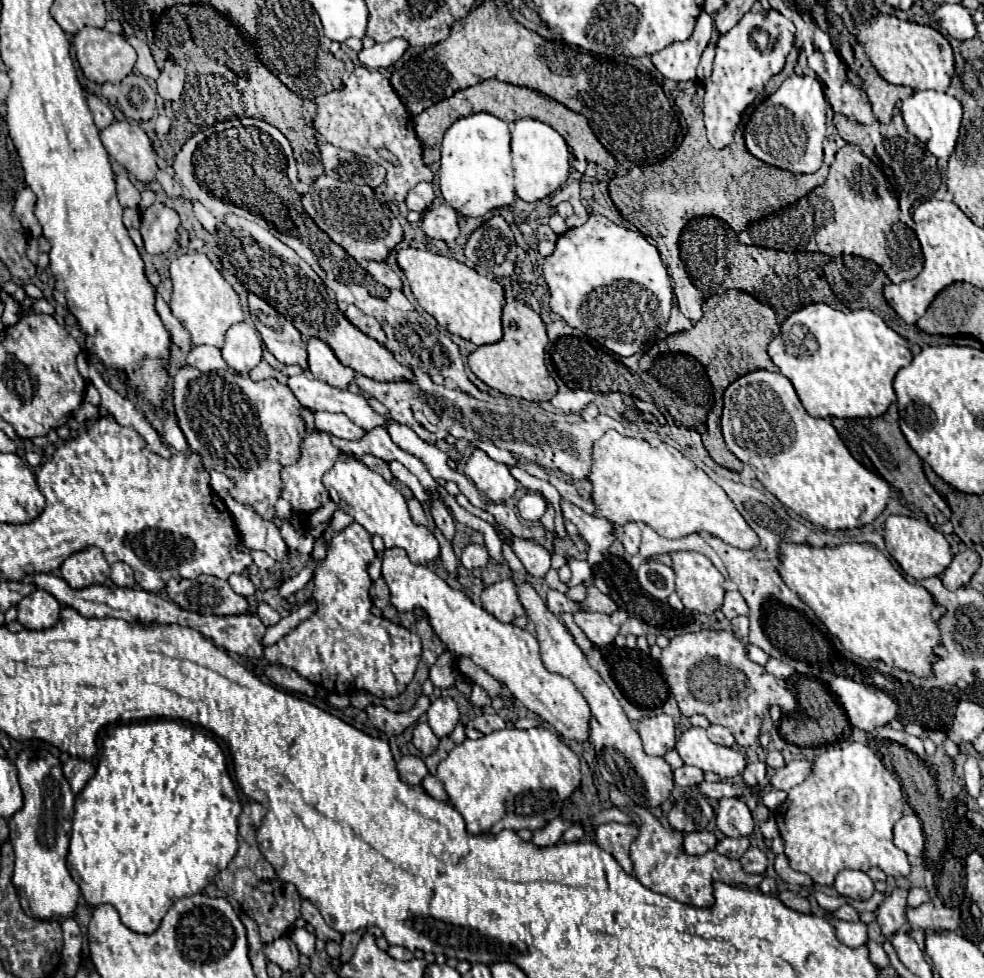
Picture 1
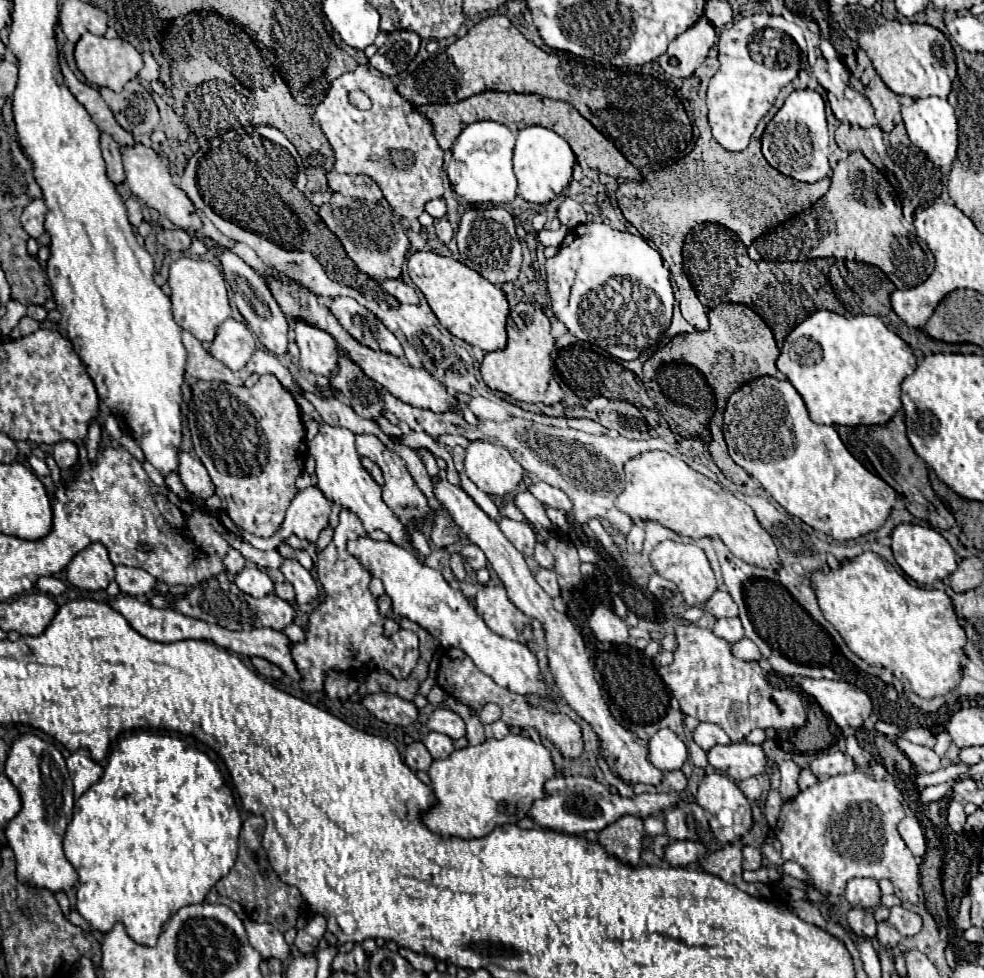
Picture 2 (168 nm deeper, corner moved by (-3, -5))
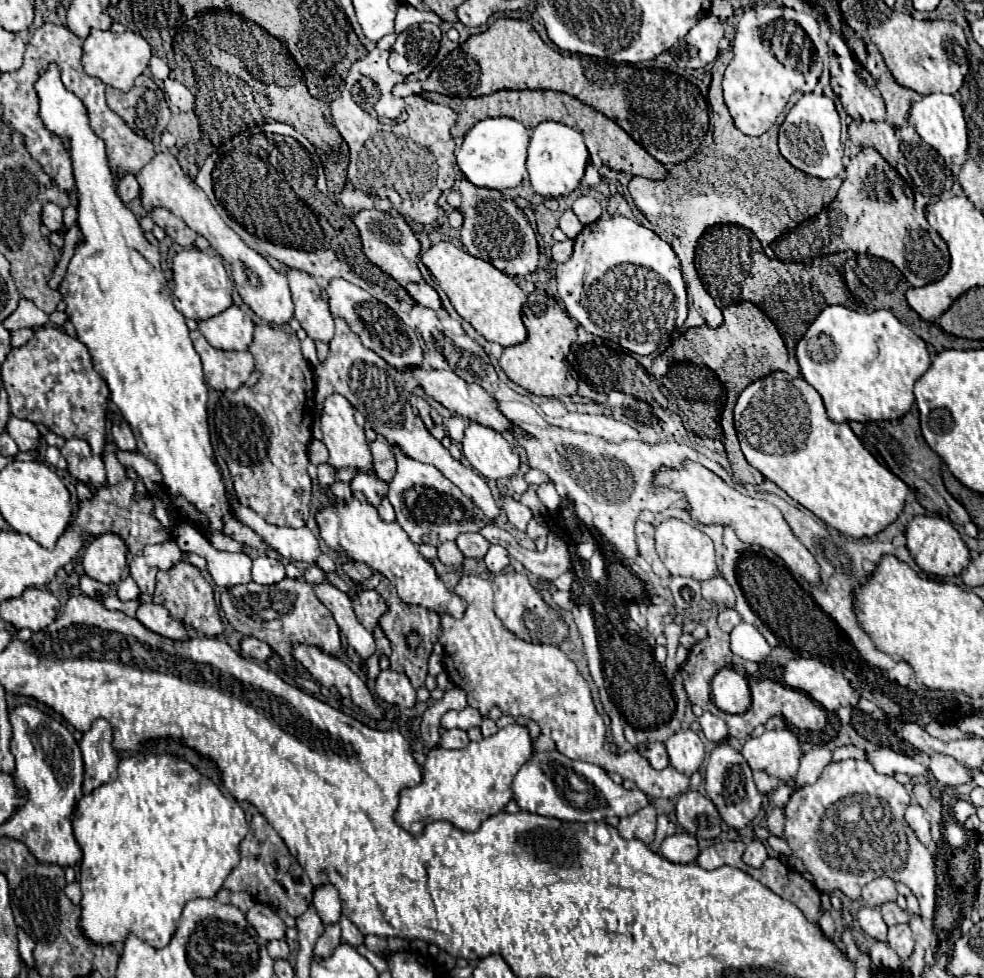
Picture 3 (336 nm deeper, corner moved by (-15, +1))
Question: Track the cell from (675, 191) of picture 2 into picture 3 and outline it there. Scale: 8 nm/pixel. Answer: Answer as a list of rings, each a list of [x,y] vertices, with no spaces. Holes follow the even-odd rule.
[[[732,51],[720,53],[711,70],[712,80],[707,100],[713,110],[713,144],[701,150],[697,156],[689,158],[687,162],[675,164],[669,170],[667,178],[659,182],[647,180],[643,176],[635,176],[629,182],[629,192],[635,206],[655,228],[659,228],[659,232],[667,232],[659,236],[671,244],[677,258],[681,260],[689,300],[711,328],[721,326],[723,314],[703,288],[695,270],[695,246],[705,228],[715,224],[737,224],[751,230],[759,238],[761,246],[767,248],[777,236],[785,234],[787,230],[793,230],[797,224],[829,206],[841,186],[841,178],[811,178],[809,174],[795,170],[781,156],[777,148],[777,130],[781,118],[769,132],[755,138],[745,136],[735,128],[733,118],[725,106],[721,86],[724,71],[732,58]]]

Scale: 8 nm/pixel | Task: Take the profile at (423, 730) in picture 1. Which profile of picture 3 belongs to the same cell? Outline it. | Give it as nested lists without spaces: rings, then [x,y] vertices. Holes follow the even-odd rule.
[[[445,730],[441,734],[441,746],[443,748],[465,748],[469,744],[465,730]]]

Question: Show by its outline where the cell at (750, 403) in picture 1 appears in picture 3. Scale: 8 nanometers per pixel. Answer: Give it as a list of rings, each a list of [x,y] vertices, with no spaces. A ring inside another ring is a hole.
[[[773,372],[753,382],[739,394],[733,412],[735,430],[747,462],[827,526],[837,528],[841,534],[851,538],[871,538],[893,524],[901,514],[909,486],[873,458],[849,424],[837,424],[827,418],[819,392],[801,376],[791,378],[785,372]]]

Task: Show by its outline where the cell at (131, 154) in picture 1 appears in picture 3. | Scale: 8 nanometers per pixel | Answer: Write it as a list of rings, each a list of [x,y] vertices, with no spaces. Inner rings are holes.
[[[159,152],[139,174],[137,182],[141,186],[141,202],[147,212],[153,208],[167,208],[177,218],[181,218],[191,230],[205,236],[211,244],[211,248],[229,264],[231,276],[235,282],[235,288],[243,302],[263,320],[269,324],[287,324],[289,318],[293,318],[293,302],[289,294],[289,284],[285,272],[275,272],[271,264],[253,248],[249,248],[217,214],[217,210],[211,206],[209,198],[203,194],[203,190],[181,170],[175,156],[169,152]]]

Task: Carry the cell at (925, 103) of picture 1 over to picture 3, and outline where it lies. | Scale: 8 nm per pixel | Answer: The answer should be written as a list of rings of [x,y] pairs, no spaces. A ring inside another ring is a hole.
[[[929,94],[923,96],[921,102],[915,102],[911,108],[911,124],[915,126],[917,134],[927,142],[931,148],[939,152],[939,156],[951,156],[951,166],[959,168],[967,160],[967,124],[963,118],[961,104],[951,94]]]

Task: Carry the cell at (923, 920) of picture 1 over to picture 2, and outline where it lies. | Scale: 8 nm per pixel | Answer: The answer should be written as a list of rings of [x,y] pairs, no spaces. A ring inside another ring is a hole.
[[[893,906],[891,914],[889,914],[889,922],[905,936],[915,936],[919,934],[919,930],[923,928],[923,920],[919,914],[915,914],[913,910],[907,910],[903,906]]]

